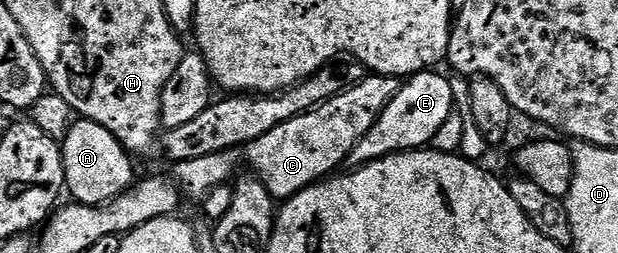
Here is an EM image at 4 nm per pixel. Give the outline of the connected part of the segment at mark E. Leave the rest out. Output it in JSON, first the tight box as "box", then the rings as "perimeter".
{"box":[346,69,456,168],"perimeter":[[[434,69],[423,70],[420,74],[412,74],[400,85],[397,96],[389,102],[389,108],[381,112],[377,124],[365,132],[365,136],[353,148],[347,157],[346,165],[351,168],[367,166],[390,154],[404,154],[406,150],[422,150],[431,146],[433,136],[437,136],[441,124],[449,120],[456,109],[455,90],[451,82],[443,74],[435,74]]]}

